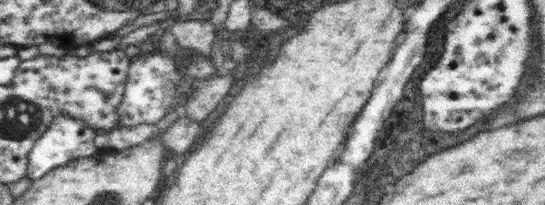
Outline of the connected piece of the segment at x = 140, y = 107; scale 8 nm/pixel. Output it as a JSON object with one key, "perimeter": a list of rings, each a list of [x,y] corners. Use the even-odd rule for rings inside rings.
{"perimeter":[[[195,53],[193,65],[186,69],[184,77],[179,77],[177,65],[172,58],[160,54],[140,55],[133,58],[128,71],[126,93],[120,103],[120,126],[132,127],[138,123],[158,123],[157,121],[174,106],[183,107],[183,93],[189,88],[189,83],[194,78],[216,76],[216,67],[211,60],[204,60]]]}

